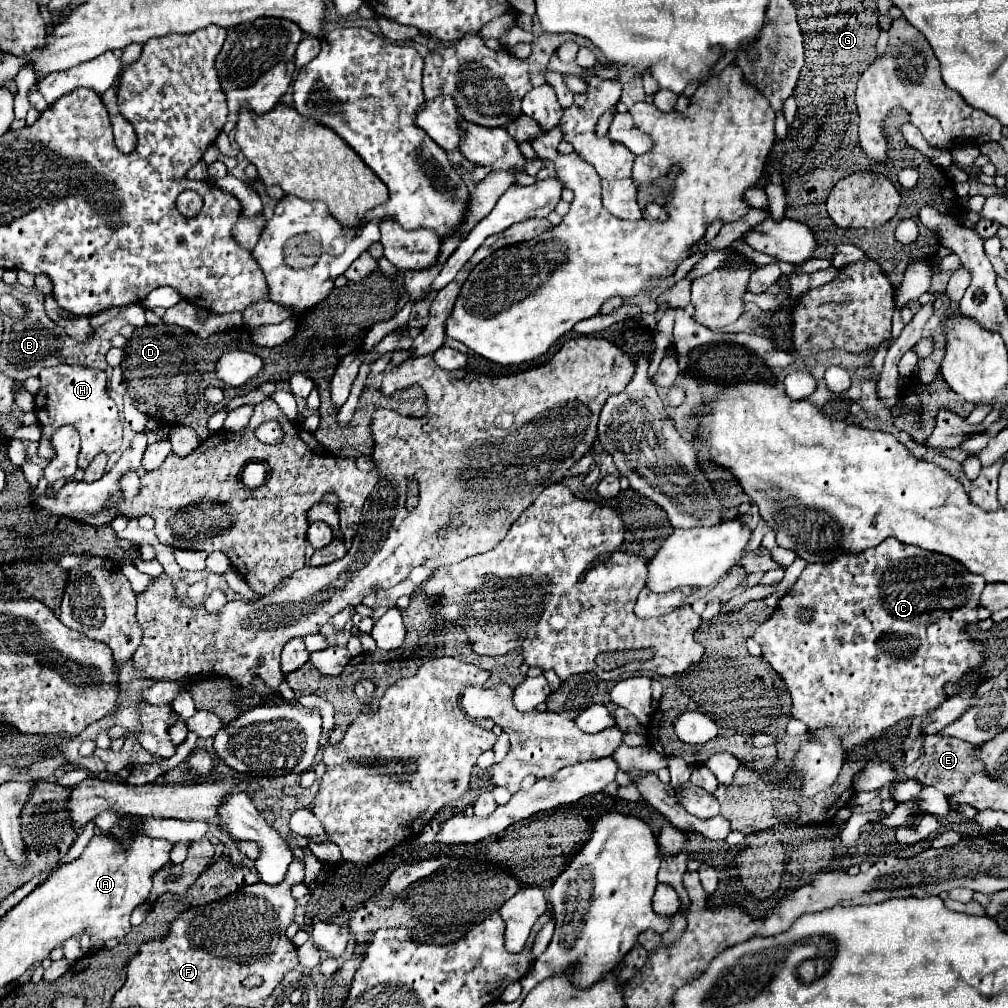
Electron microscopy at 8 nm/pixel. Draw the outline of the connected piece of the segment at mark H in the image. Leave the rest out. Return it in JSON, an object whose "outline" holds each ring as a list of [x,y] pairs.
{"outline":[[[59,364],[55,368],[43,368],[39,374],[41,388],[35,394],[35,414],[41,426],[41,440],[39,440],[39,458],[51,460],[53,448],[49,444],[49,438],[55,428],[63,424],[71,424],[81,434],[81,454],[79,454],[79,466],[85,468],[93,460],[95,454],[105,452],[113,454],[121,446],[123,426],[119,420],[119,408],[107,394],[107,376],[103,370],[89,368],[89,366],[69,366]]]}

